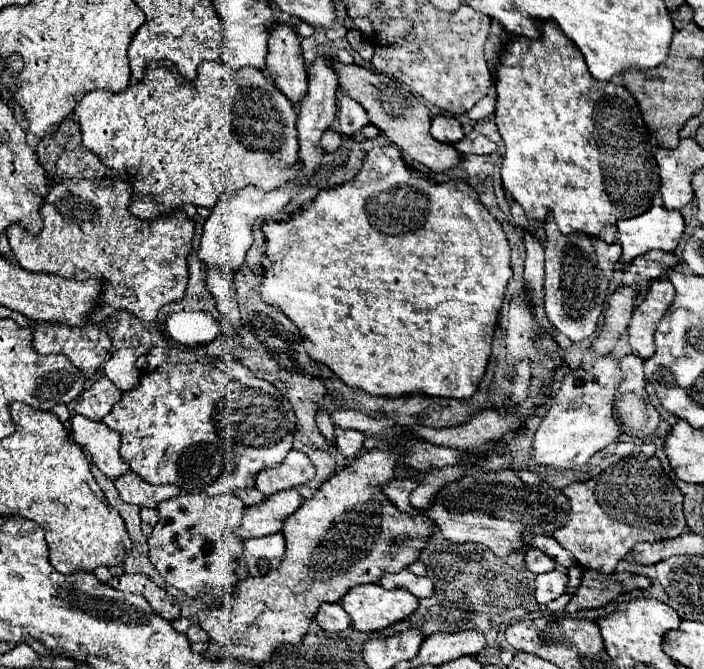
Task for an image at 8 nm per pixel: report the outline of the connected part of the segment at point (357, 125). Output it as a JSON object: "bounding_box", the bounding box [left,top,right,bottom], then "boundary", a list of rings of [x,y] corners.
{"bounding_box":[337,94,369,134],"boundary":[[[337,94],[337,102],[339,102],[339,116],[337,116],[337,130],[341,134],[355,134],[357,130],[361,130],[363,126],[369,124],[367,112],[363,110],[363,106],[359,106],[353,98],[345,96],[345,94]]]}

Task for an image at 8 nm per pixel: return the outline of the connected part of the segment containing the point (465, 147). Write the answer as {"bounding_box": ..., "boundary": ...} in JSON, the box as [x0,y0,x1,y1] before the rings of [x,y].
{"bounding_box":[453,130,497,154],"boundary":[[[475,130],[471,134],[467,134],[463,140],[455,142],[453,146],[461,154],[493,154],[497,150],[497,144],[493,144],[489,138],[485,138],[483,134],[479,134]]]}

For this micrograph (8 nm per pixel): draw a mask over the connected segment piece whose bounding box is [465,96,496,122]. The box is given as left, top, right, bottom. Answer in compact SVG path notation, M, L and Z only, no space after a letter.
M486 96L483 99L481 99L465 116L467 118L471 118L471 120L483 120L487 118L487 116L491 116L493 114L493 111L495 109L496 100L493 97Z

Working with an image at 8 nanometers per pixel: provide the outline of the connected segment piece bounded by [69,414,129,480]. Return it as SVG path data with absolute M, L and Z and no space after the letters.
M81 414L69 418L69 438L79 444L95 462L95 466L111 480L129 472L129 466L119 456L119 434L103 422L89 420Z

